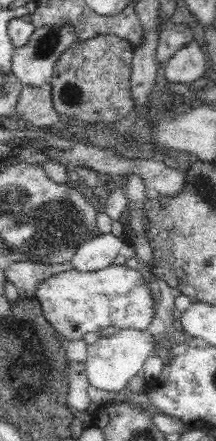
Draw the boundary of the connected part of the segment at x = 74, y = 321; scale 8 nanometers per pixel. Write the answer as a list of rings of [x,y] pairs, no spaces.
[[[110,265],[95,272],[69,270],[39,281],[35,299],[49,326],[65,340],[83,340],[87,332],[114,326],[117,330],[146,330],[155,317],[155,298],[139,269]]]

